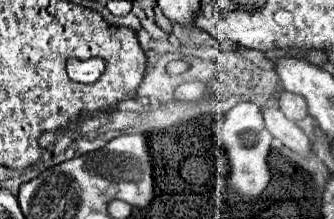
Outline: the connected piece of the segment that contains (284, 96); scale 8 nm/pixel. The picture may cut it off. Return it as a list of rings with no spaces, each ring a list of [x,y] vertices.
[[[281,92],[281,96],[279,96],[277,102],[279,102],[279,108],[283,110],[283,114],[289,120],[293,120],[293,122],[299,122],[299,120],[303,120],[307,116],[307,104],[305,104],[305,100],[301,96],[293,94],[293,92]]]

